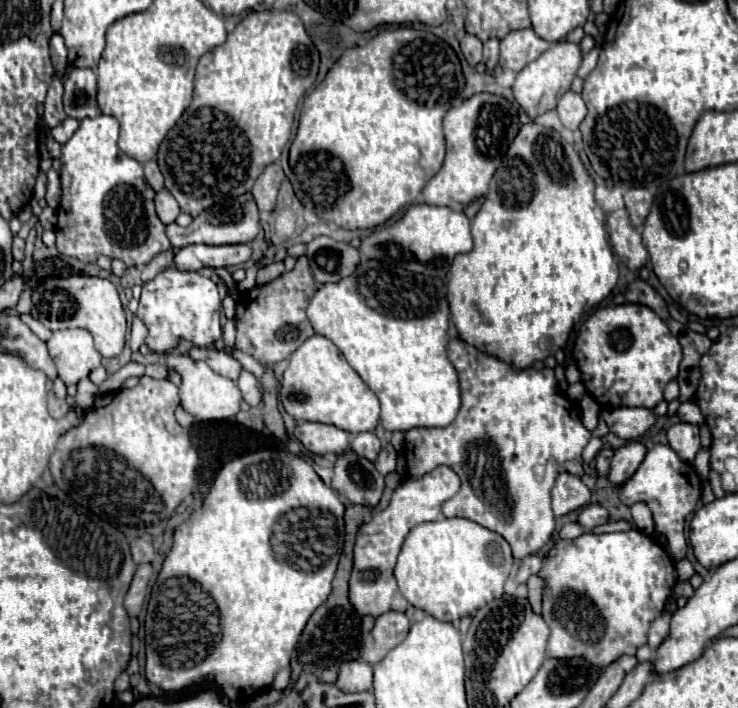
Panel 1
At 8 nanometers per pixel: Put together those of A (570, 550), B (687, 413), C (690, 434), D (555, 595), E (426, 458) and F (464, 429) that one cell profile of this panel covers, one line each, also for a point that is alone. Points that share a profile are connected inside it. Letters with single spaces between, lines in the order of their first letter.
A D
B
C
E F

